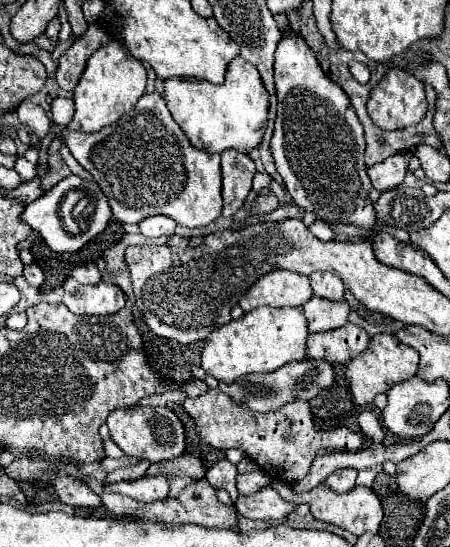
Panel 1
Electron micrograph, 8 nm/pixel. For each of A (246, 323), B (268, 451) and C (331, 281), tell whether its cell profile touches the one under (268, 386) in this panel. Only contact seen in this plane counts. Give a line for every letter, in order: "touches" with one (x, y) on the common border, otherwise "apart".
A: touches (263, 372)
B: touches (253, 410)
C: apart

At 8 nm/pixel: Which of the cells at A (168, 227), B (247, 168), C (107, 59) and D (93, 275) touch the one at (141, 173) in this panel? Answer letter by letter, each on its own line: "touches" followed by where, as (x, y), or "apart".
A: touches (160, 214)
B: touches (221, 184)
C: touches (105, 126)
D: apart

